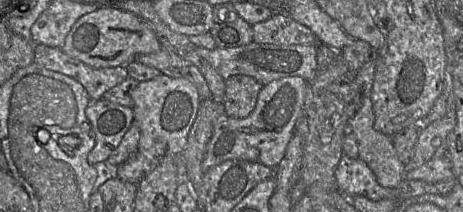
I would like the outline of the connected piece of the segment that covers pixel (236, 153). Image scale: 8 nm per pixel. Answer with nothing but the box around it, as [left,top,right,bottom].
[202,77,308,171]

